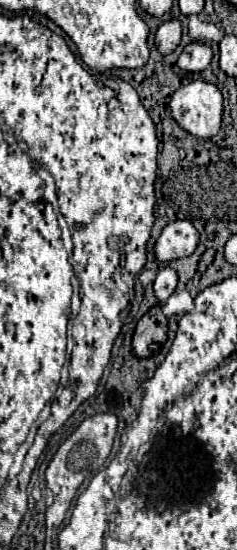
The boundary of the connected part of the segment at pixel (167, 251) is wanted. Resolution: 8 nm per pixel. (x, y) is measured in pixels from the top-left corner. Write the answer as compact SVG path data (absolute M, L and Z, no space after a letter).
M190 221L168 223L154 243L154 255L160 263L168 263L194 253L198 245L198 231Z

